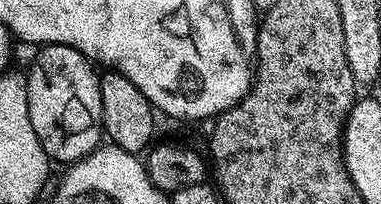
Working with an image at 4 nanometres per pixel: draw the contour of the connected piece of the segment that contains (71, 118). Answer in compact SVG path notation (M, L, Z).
M45 44L26 68L30 126L53 161L71 165L102 143L102 90L93 61L65 44Z

